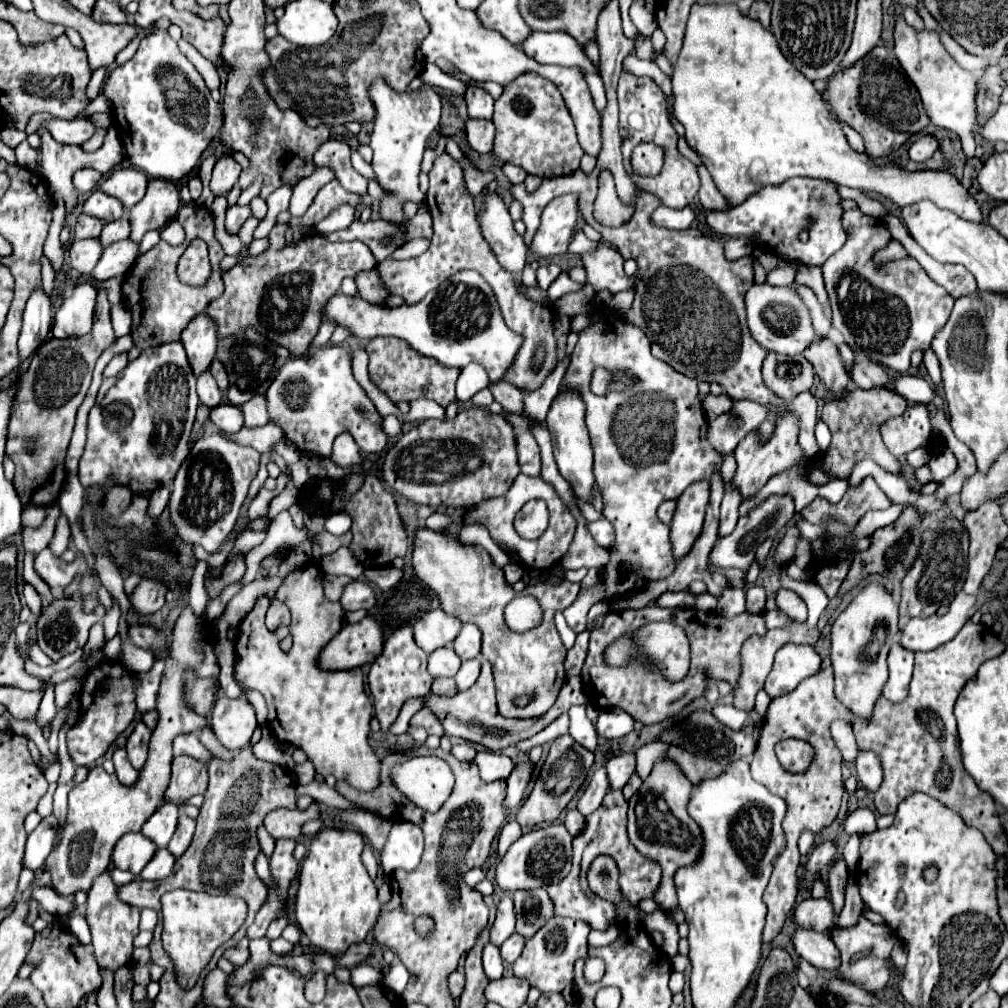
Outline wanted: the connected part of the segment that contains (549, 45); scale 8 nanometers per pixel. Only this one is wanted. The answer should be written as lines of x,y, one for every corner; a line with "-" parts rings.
532,32
532,36
522,44
522,50
540,64
580,68
590,86
598,112
606,108
606,90
600,76
600,64
594,64
586,56
584,48
572,40
572,36
566,32

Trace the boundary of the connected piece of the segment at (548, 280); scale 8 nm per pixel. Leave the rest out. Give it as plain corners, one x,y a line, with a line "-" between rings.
552,262
540,266
540,268
536,270
536,274
538,274
538,286
540,286
542,290
548,290
550,284
556,280
556,276
560,276
560,272
562,272
560,266
558,266
558,264
552,264

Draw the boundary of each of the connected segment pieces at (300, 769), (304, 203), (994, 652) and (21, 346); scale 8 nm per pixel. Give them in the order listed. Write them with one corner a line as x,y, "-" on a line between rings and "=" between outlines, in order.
304,762
304,764
296,764
294,768
294,776
296,776
296,782
298,784
306,784
308,780
314,778
314,766
310,762
=
322,166
322,174
314,172
312,176
308,176
308,180
300,180
300,184
296,184
292,200
290,200
290,214
292,216
302,216
308,206
312,204
316,192
330,180
334,180
336,174
332,172
332,168
324,168
=
968,620
968,624
964,624
964,628
950,642
930,652
916,652
908,698
900,704
878,700
872,720
856,720
852,722
852,728
858,748
876,750
884,766
882,786
874,794
874,804
880,814
894,814
904,798
916,792
926,792
960,814
968,826
978,828
992,850
1002,854
1006,852
1006,834
1002,830
992,796
976,786
962,764
954,716
954,702
964,684
978,672
982,662
1002,654
1006,648
1004,642
988,642
988,636
990,630
986,626
=
38,286
24,308
24,324
22,324
22,334
18,340
18,350
20,350
20,360
30,358
36,348
48,338
52,324
52,302
50,296
44,292
42,286

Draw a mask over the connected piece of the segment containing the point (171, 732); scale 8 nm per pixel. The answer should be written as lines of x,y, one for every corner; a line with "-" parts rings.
190,606
182,610
176,620
172,632
170,654
166,658
166,670
162,676
162,684
158,690
158,706
160,712
158,726
152,734
150,756
140,772
140,778
134,786
124,786
118,782
114,774
106,774
102,766
94,766
88,778
74,786
68,794
68,818
60,834
60,842
54,846
46,864
48,872
52,872
52,886
60,896
72,896
74,892
88,892
92,880
104,872
110,864
112,848
120,840
122,834
138,832
142,824
156,812
156,808
164,802
164,792
170,780
170,762
172,762
172,740
184,732
198,732
206,726
206,718
198,716
184,704
184,686
186,672
192,670
198,678
216,678
220,668
214,654
214,632
208,624
204,624
204,614
198,618
192,614

